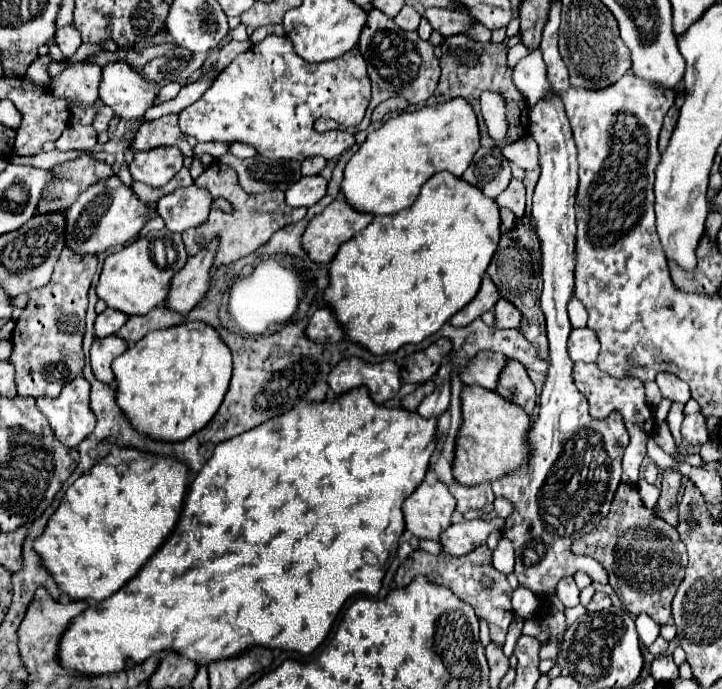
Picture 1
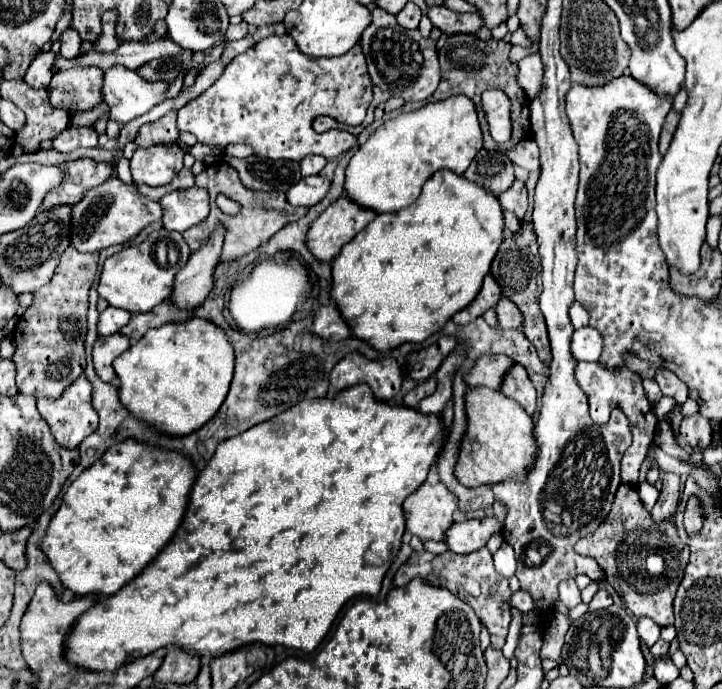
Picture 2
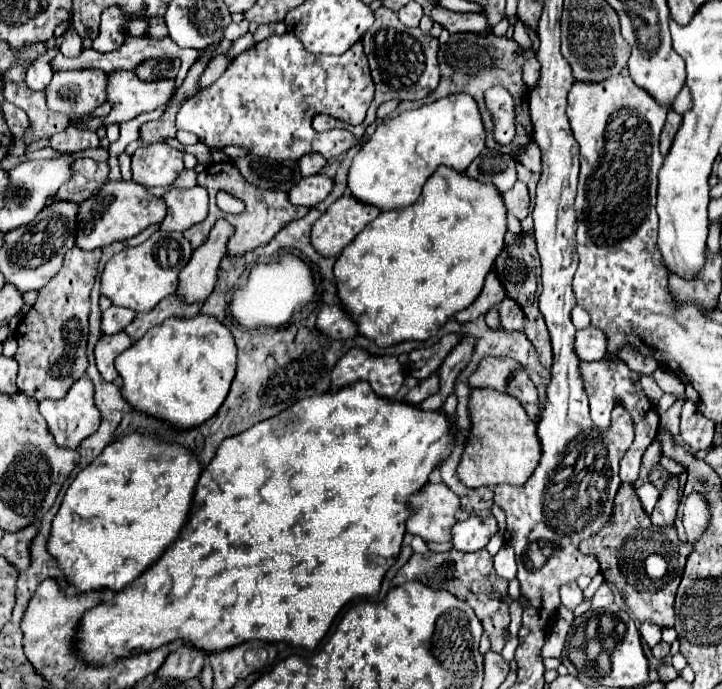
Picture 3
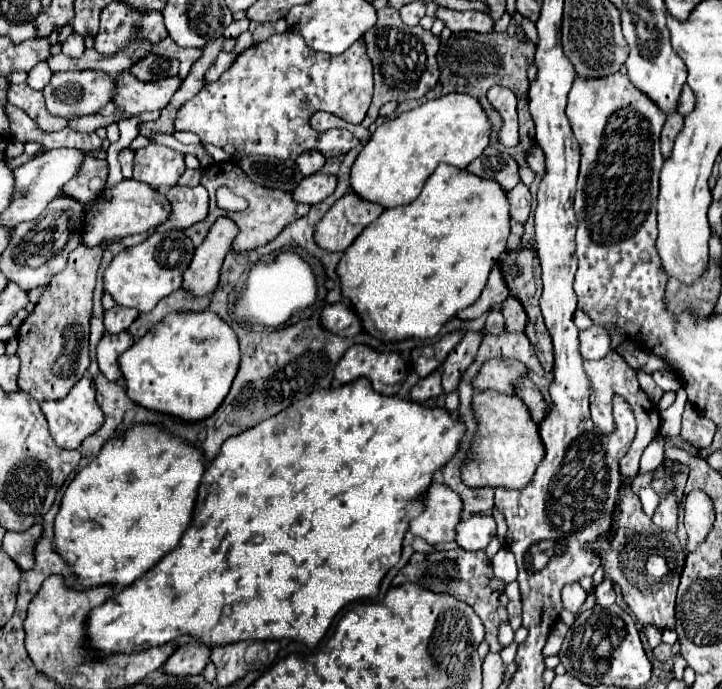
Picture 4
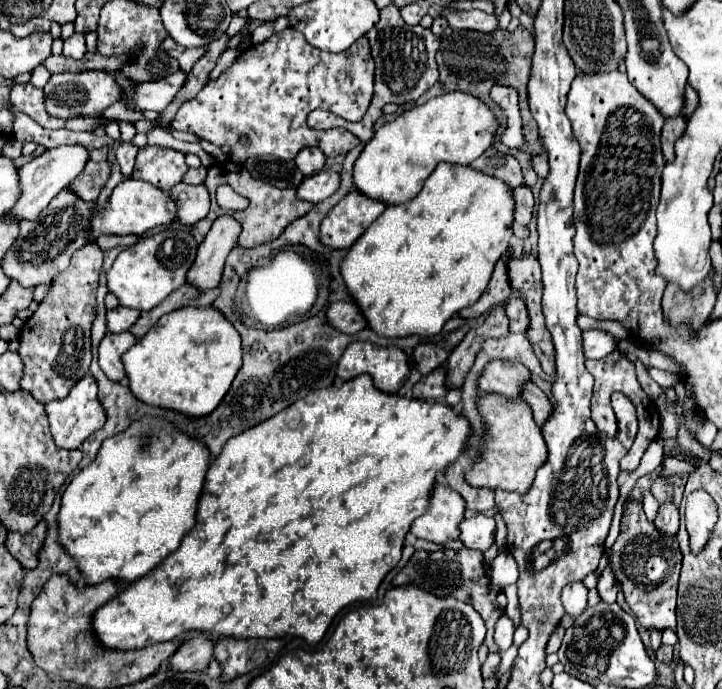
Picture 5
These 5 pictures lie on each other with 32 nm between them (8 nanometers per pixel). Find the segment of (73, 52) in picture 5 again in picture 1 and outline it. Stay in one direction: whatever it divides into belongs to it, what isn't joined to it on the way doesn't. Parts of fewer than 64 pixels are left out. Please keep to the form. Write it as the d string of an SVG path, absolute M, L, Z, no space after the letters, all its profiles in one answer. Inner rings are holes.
M74 24L64 26L64 28L58 28L54 32L54 44L58 44L58 48L64 52L64 56L70 58L80 48L80 44L82 44L80 32L76 32Z

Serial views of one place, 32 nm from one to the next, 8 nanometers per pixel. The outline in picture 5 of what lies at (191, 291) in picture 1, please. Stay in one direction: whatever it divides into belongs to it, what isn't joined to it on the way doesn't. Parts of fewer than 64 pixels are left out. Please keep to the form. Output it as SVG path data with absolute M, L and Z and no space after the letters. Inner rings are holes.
M220 216L212 224L204 242L198 246L196 260L188 270L186 282L196 286L196 290L216 288L220 284L226 256L234 248L238 236L240 236L240 224L232 216Z

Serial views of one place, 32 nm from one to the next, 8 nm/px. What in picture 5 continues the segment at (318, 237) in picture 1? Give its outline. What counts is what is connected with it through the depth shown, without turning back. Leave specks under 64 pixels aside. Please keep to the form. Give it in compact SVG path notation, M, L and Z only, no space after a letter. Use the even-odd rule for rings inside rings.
M352 190L320 222L320 242L334 250L346 250L384 210L386 204Z

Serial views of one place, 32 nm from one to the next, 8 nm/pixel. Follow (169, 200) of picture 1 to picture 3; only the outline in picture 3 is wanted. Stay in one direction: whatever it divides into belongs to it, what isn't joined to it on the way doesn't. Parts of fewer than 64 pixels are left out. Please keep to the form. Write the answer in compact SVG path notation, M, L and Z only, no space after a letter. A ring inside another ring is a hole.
M200 186L172 188L164 194L164 204L168 212L160 226L162 230L184 232L208 216L208 192Z

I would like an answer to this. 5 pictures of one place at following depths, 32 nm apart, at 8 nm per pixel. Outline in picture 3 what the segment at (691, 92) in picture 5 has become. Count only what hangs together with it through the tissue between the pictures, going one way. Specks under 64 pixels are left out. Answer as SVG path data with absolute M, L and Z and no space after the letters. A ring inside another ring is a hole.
M684 85L682 90L675 98L672 104L672 109L677 113L683 115L691 107L692 107L692 97L690 94L690 90L686 85Z

